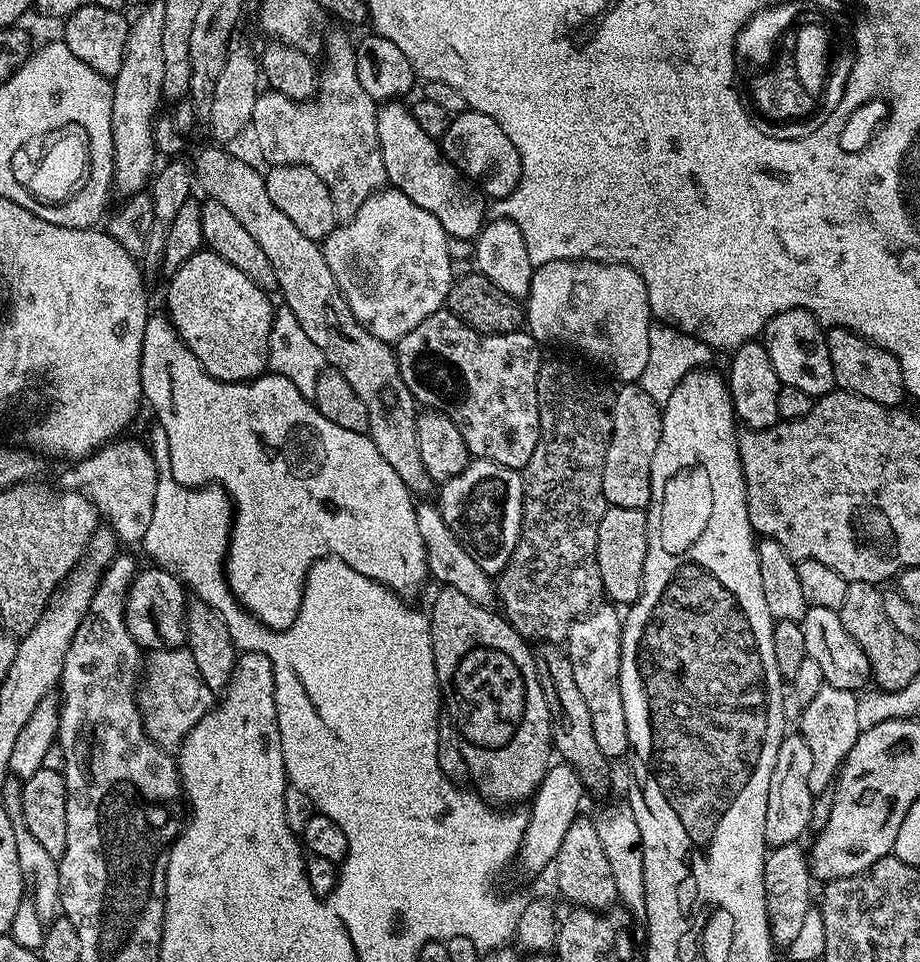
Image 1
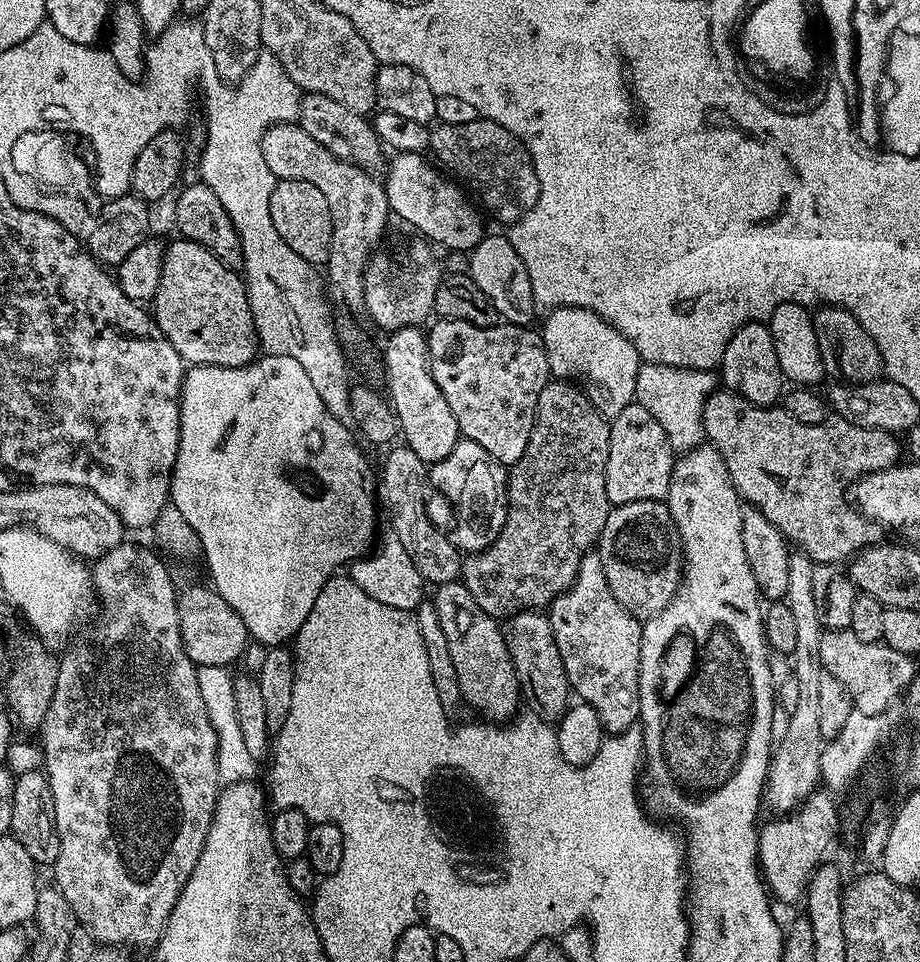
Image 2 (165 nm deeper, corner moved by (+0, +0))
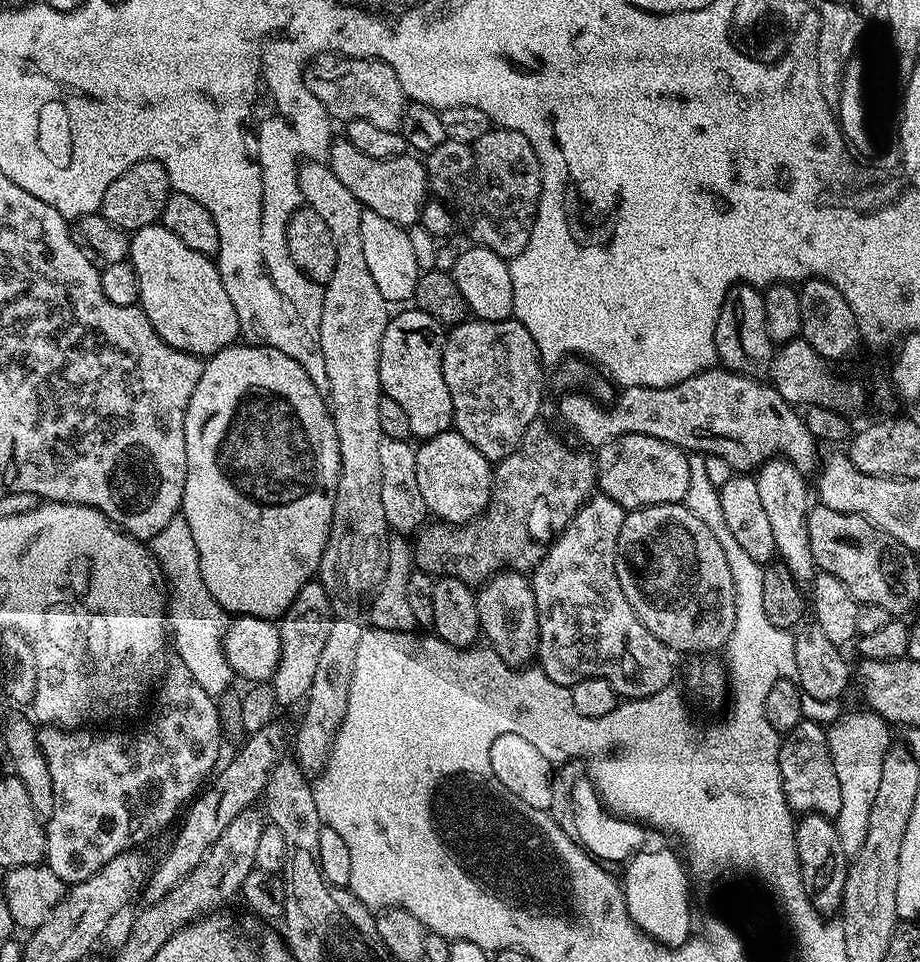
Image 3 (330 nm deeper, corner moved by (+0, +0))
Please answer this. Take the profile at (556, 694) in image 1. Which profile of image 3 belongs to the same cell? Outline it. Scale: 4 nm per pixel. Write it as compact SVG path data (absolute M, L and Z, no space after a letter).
M501 570L479 585L476 592L478 622L487 647L492 648L502 662L513 666L528 666L537 659L538 606L534 602L531 579L525 573Z

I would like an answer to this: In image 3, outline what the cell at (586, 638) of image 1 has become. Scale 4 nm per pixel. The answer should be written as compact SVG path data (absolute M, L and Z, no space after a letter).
M593 494L578 509L574 518L559 536L548 546L539 564L532 569L530 579L534 590L534 602L538 606L538 667L556 684L571 686L586 678L602 678L610 682L617 697L641 700L658 694L673 683L676 664L672 649L668 648L642 622L637 620L626 594L622 594L622 582L618 582L616 569L616 539L622 530L626 509L614 498Z

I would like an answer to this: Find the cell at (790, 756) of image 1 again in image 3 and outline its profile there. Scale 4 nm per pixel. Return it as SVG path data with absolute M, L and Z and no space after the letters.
M773 458L760 465L755 477L762 507L764 507L774 533L777 557L784 563L786 570L794 574L797 584L811 585L818 575L818 569L814 562L814 554L810 554L810 536L806 530L810 507L810 501L808 501L810 484L809 481L808 484L804 481L807 480L805 473L798 471L789 460Z

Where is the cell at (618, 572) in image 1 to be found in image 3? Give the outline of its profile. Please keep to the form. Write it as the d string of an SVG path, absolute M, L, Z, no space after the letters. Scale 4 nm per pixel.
M685 504L631 509L616 539L616 569L637 620L673 653L714 652L727 645L736 617L730 566L718 538Z

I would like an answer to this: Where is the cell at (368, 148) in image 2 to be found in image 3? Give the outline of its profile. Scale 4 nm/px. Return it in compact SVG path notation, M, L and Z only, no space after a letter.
M338 138L333 141L328 156L332 173L354 198L358 198L361 207L371 209L405 228L410 228L419 221L430 189L427 167L417 155L404 153L394 159L376 159L358 150L347 138Z

